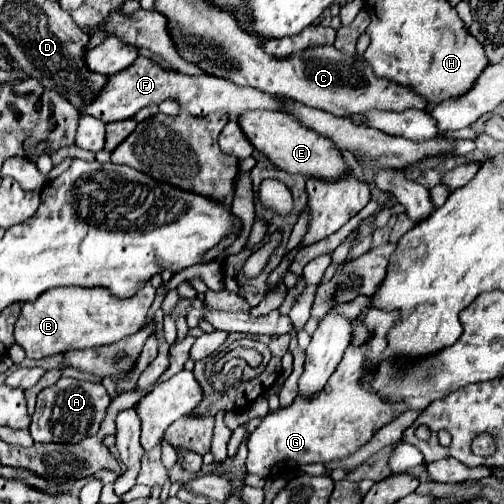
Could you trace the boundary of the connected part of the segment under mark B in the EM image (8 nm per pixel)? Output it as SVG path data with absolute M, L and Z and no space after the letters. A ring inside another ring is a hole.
M144 282L130 298L118 298L108 288L54 288L38 300L24 304L16 320L14 338L28 358L48 358L70 348L94 348L122 340L146 324L146 314L154 302L156 290Z

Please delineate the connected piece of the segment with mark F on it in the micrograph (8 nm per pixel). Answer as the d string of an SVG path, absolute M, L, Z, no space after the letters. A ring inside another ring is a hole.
M138 56L132 66L108 78L106 88L102 88L98 98L90 106L86 106L84 114L96 116L104 122L116 122L116 120L132 118L144 106L158 106L164 100L176 100L180 108L190 112L192 116L206 116L212 112L230 112L230 116L236 118L244 110L256 110L256 108L280 110L276 98L264 92L258 92L254 88L236 86L234 82L216 78L216 76L186 76L176 70L166 70L158 66L152 58Z

